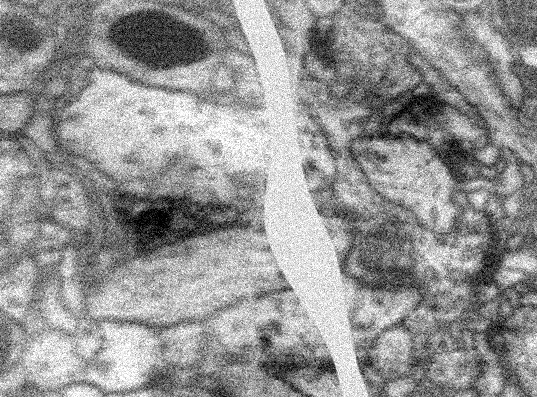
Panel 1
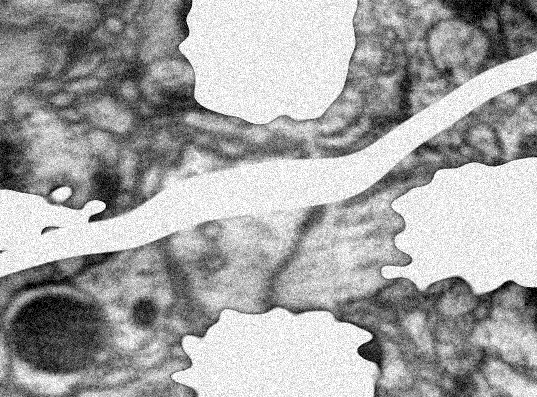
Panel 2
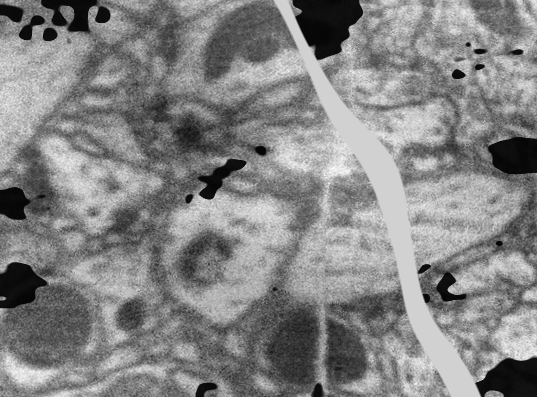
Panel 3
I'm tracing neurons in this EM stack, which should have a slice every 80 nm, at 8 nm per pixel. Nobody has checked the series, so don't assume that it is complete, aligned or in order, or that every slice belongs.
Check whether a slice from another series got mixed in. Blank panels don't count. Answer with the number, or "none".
none

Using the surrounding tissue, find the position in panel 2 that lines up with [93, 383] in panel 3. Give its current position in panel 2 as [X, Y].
[112, 385]

